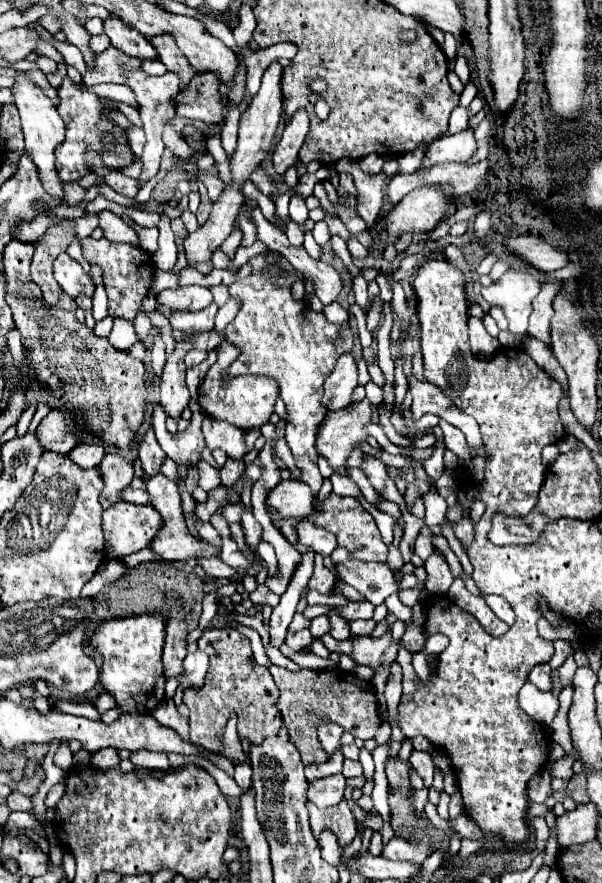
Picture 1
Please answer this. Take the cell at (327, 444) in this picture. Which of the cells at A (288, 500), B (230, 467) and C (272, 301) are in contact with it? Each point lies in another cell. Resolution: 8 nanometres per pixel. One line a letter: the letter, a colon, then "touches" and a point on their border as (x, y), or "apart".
A: apart
B: apart
C: touches (316, 434)

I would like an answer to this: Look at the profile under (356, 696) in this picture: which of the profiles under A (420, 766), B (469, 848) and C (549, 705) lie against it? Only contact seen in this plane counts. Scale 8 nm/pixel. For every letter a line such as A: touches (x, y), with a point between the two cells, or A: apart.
A: apart
B: apart
C: apart

